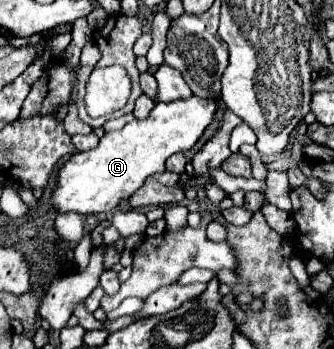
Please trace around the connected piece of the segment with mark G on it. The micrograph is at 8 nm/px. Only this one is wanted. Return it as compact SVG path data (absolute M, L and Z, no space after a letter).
M187 98L175 102L157 102L145 120L131 120L117 132L105 132L99 146L87 152L77 152L57 172L57 182L51 194L51 208L57 214L77 212L83 216L111 212L123 198L131 198L147 176L165 170L165 160L175 152L187 152L211 124L215 102L203 98Z

